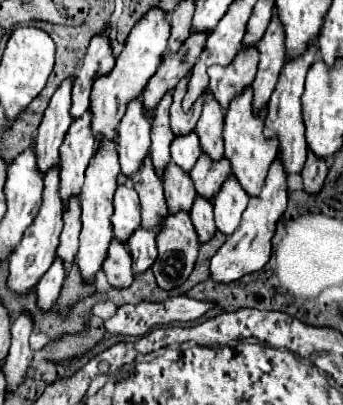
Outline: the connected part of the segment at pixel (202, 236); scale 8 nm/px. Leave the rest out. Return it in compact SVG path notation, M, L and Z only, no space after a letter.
M202 196L196 198L192 210L190 210L190 220L196 228L198 240L200 244L208 242L214 234L216 234L216 226L214 226L214 212L212 212L212 202L208 204L208 200L204 200Z

